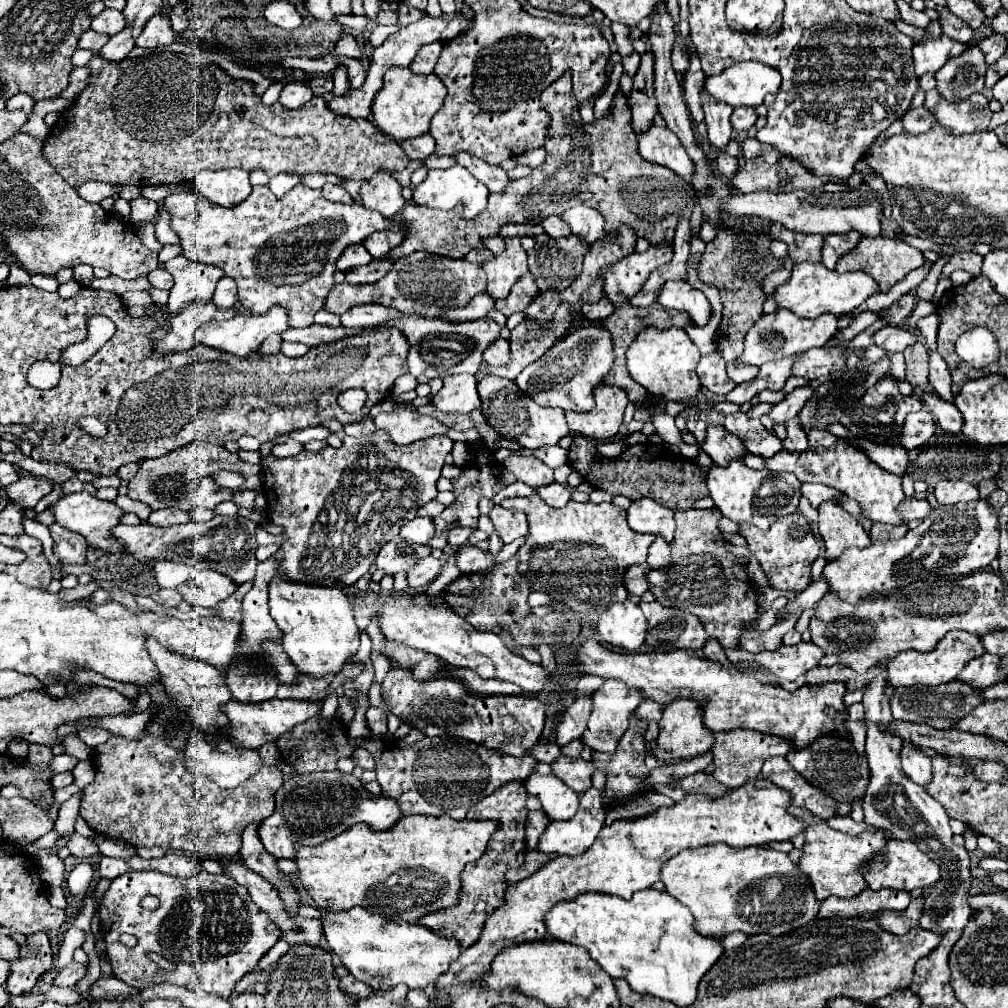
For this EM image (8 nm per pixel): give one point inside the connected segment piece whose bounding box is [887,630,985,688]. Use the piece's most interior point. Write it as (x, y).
(942, 665)

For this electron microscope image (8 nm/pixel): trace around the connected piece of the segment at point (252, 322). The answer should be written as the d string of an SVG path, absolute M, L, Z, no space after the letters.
M273 306L269 312L265 314L251 314L251 312L237 312L233 318L229 320L213 320L213 322L205 322L205 326L199 328L197 332L197 342L225 350L229 354L235 356L249 356L253 354L253 350L271 334L281 334L289 328L289 312L283 306Z

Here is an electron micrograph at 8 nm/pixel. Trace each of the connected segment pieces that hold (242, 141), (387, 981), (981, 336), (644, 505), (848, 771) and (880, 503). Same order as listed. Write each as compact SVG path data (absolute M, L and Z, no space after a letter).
M169 50L163 52L161 62L157 62L157 64L143 62L143 58L125 58L123 62L105 62L99 54L95 54L95 58L91 58L91 62L87 64L91 68L87 88L77 96L77 100L71 108L67 108L65 112L59 114L57 124L49 132L49 138L47 138L45 150L43 150L45 158L59 170L59 174L65 178L65 182L69 182L73 188L85 180L113 182L119 186L131 184L131 186L139 186L139 188L153 186L153 184L189 184L201 170L225 170L225 168L243 168L247 172L263 170L269 178L273 178L281 172L297 174L297 176L311 174L311 172L323 172L323 174L335 174L341 180L369 180L379 170L393 172L393 170L403 170L409 164L407 154L401 150L401 146L397 142L393 142L393 138L385 138L385 134L381 134L381 130L375 130L375 126L371 122L353 122L353 118L335 116L333 112L329 112L329 108L321 96L315 96L311 102L307 102L305 106L295 108L295 110L279 106L279 102L265 106L261 102L261 96L255 94L253 82L227 76L219 66L211 64L201 54L195 54L195 68L191 70L191 60L193 60L191 54L177 54L177 52L169 52Z
M361 906L347 912L327 912L321 922L331 952L357 980L369 984L373 990L391 990L397 984L407 984L409 990L423 990L435 984L439 974L445 974L449 964L463 952L461 942L453 936L441 936L417 922L387 920Z
M973 328L961 334L957 338L957 356L973 368L987 368L991 362L997 362L999 350L993 332L987 328Z
M651 498L633 500L631 506L627 508L627 522L635 532L657 534L667 542L673 540L673 532L675 532L673 510L657 504Z
M821 738L821 742L817 742L817 746L813 746L811 750L789 752L787 760L803 778L813 782L813 786L833 794L833 798L837 798L839 802L863 798L865 786L869 784L869 768L865 766L865 758L857 756L851 742L843 738Z
M839 442L833 444L831 448L809 450L805 454L789 454L787 450L781 450L773 456L773 460L771 458L765 460L765 464L771 472L793 472L801 482L821 482L843 492L845 496L859 502L861 512L873 524L877 522L891 526L905 524L905 520L897 514L897 506L905 500L905 494L901 490L901 476L881 470L879 466L869 462L869 458L865 458L865 454L861 454L861 450L857 450L855 446Z

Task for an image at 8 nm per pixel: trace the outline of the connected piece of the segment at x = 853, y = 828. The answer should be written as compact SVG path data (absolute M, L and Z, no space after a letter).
M837 816L837 818L829 818L829 822L833 824L835 830L847 832L847 834L859 834L859 832L865 832L865 830L875 830L875 828L863 826L863 822L855 822L851 816Z

